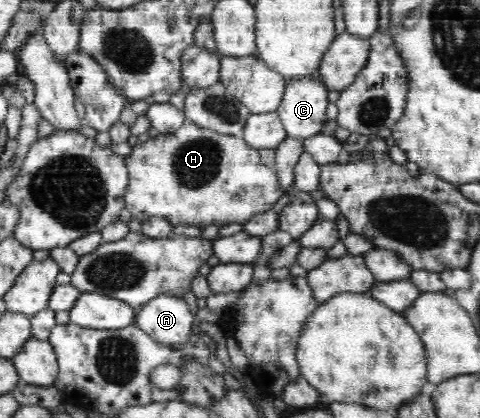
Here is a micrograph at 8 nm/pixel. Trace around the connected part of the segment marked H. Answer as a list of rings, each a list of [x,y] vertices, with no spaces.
[[[187,118],[184,125],[170,134],[158,134],[142,143],[132,141],[131,152],[124,159],[129,169],[125,208],[130,211],[132,219],[141,222],[163,217],[173,226],[186,223],[201,229],[211,223],[219,227],[242,224],[259,213],[272,210],[278,199],[286,195],[275,170],[262,163],[261,153],[248,145],[243,137],[202,128]]]

